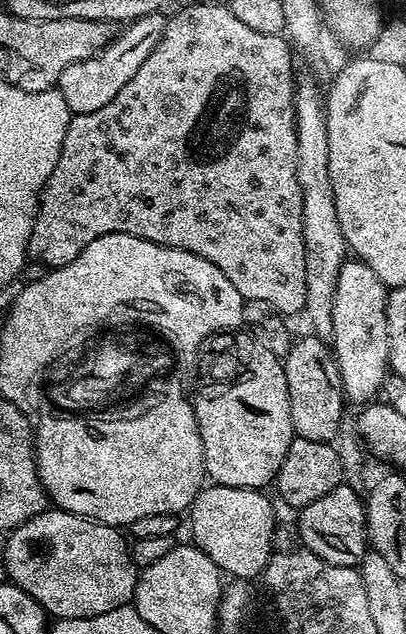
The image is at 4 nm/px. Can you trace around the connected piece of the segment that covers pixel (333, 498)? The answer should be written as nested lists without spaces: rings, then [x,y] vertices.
[[[339,485],[332,493],[324,493],[324,497],[312,501],[312,505],[301,508],[297,512],[301,546],[332,565],[358,567],[368,550],[366,507],[358,494],[355,488]]]

